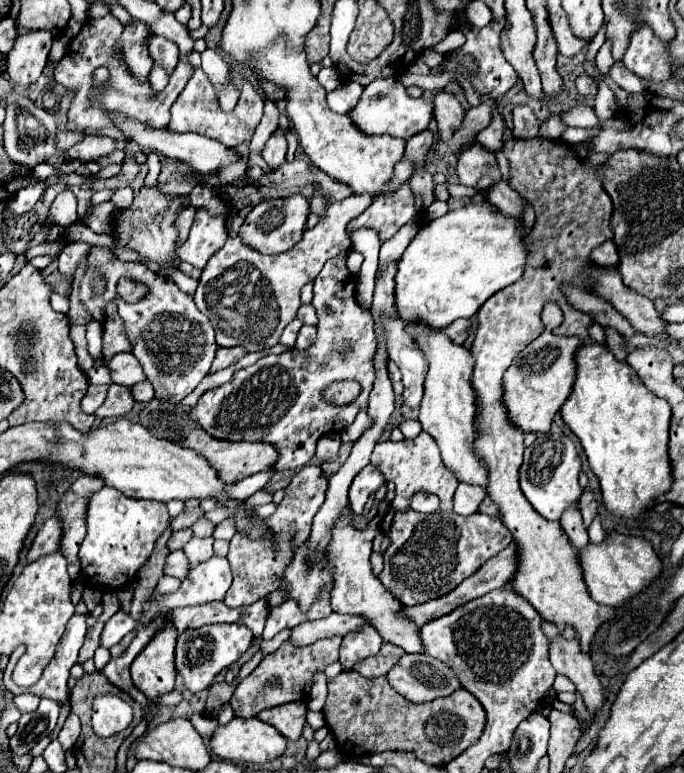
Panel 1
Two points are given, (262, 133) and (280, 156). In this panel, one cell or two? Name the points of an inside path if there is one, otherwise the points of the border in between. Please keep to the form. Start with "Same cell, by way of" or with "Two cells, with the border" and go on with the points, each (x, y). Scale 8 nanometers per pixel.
Two cells, with the border (274, 169), (264, 161), (264, 158), (261, 158), (261, 154), (269, 138), (275, 132), (280, 131)

